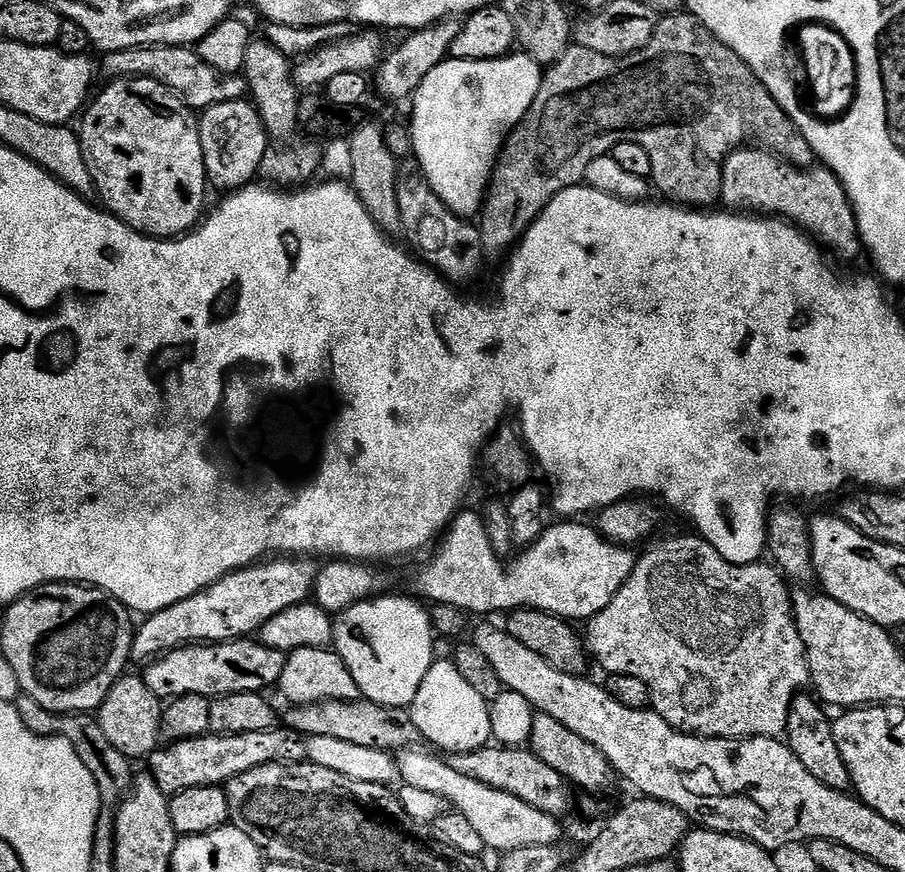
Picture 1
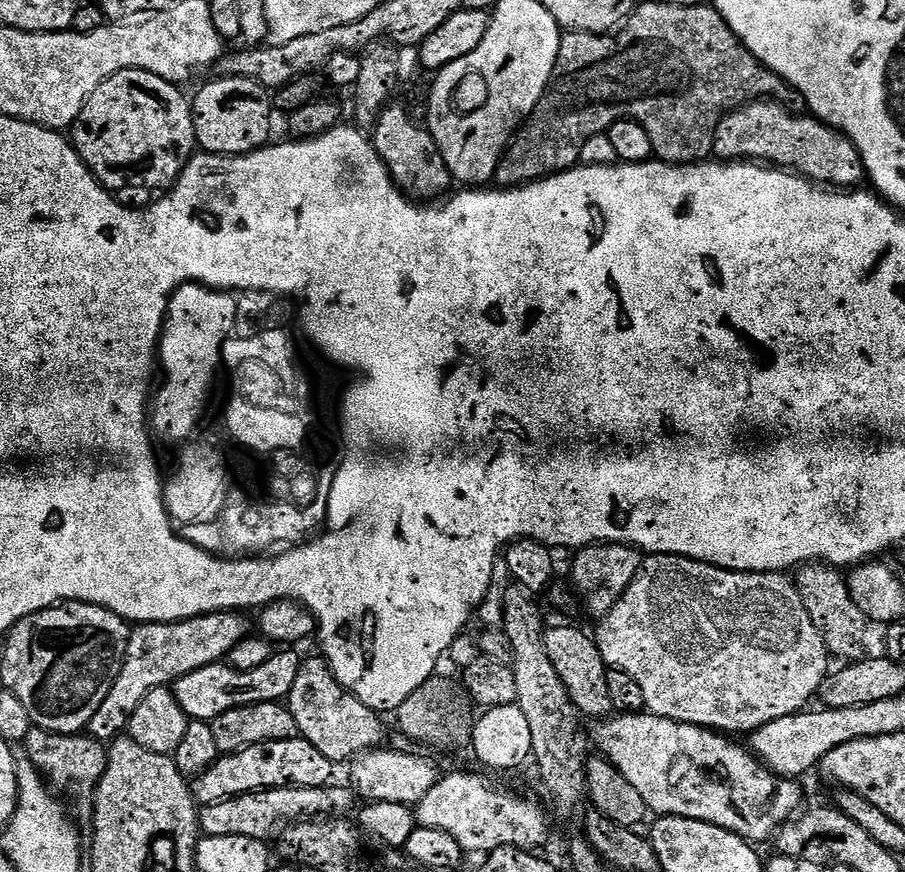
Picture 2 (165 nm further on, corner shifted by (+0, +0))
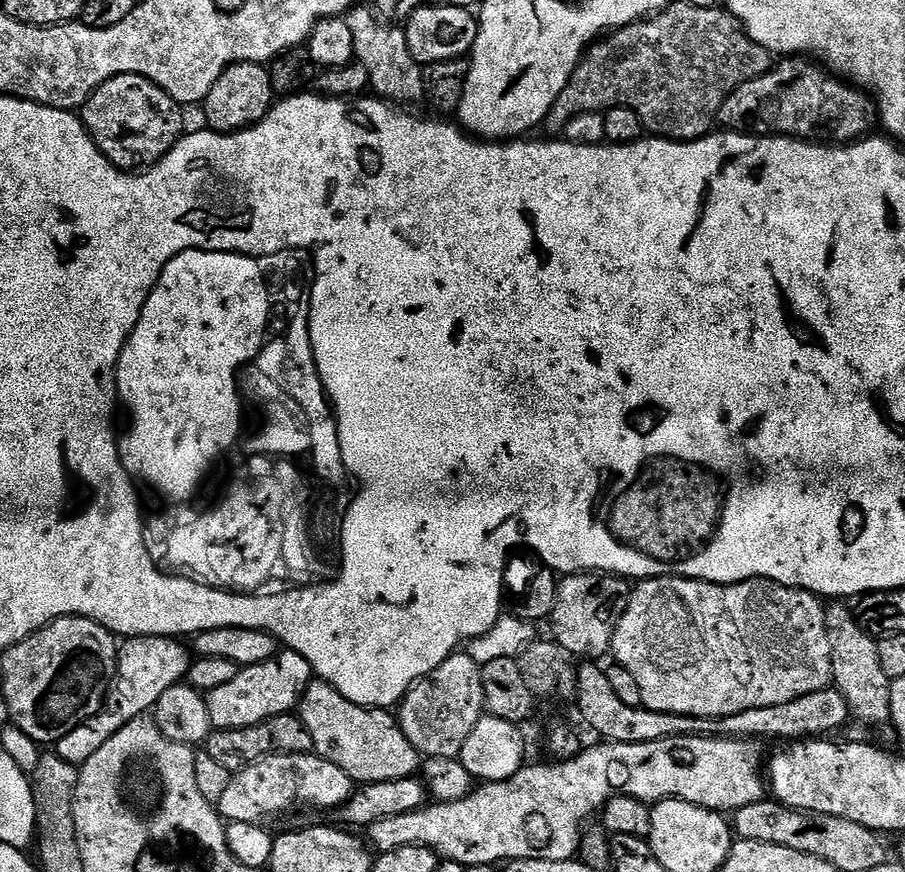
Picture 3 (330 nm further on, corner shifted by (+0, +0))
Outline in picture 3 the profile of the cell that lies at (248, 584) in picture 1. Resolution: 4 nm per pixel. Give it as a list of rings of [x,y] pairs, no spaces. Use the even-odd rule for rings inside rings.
[[[134,636],[119,645],[116,658],[116,677],[108,690],[108,698],[103,708],[90,717],[82,726],[70,730],[54,745],[55,755],[77,766],[85,764],[101,746],[106,746],[126,722],[151,713],[158,698],[170,690],[170,686],[181,683],[188,675],[190,652],[183,648],[179,639],[171,636]]]

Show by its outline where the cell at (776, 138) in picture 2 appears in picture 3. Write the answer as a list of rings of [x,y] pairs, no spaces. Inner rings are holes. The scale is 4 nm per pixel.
[[[797,54],[773,63],[766,74],[750,82],[742,82],[734,94],[722,102],[718,124],[724,130],[740,130],[745,127],[744,116],[752,116],[755,131],[770,136],[795,136],[809,142],[831,142],[833,145],[850,144],[871,133],[878,120],[876,101],[865,89],[833,74],[815,59]]]

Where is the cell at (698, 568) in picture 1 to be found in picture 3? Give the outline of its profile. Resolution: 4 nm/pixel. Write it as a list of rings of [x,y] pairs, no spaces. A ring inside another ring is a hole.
[[[655,576],[649,580],[639,581],[633,587],[632,597],[626,606],[626,614],[622,614],[612,635],[610,652],[615,663],[630,670],[630,675],[637,680],[638,687],[642,690],[643,707],[651,712],[718,720],[722,716],[742,714],[742,710],[758,710],[762,706],[778,706],[782,702],[794,702],[794,698],[802,698],[802,694],[814,694],[814,690],[822,690],[832,684],[832,655],[830,638],[826,634],[825,611],[821,597],[813,596],[811,592],[803,592],[800,588],[787,588],[773,580],[743,580],[737,584],[711,584],[681,576]]]

